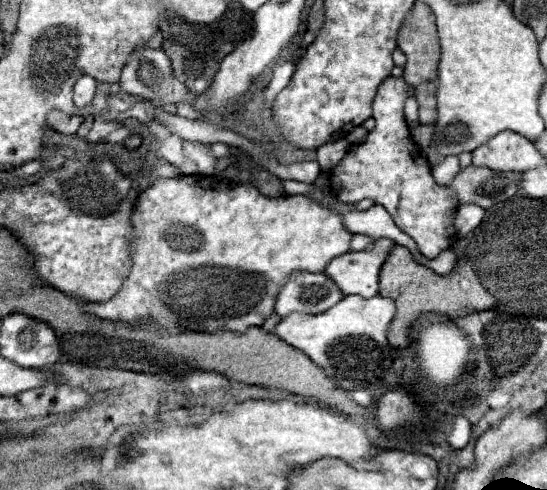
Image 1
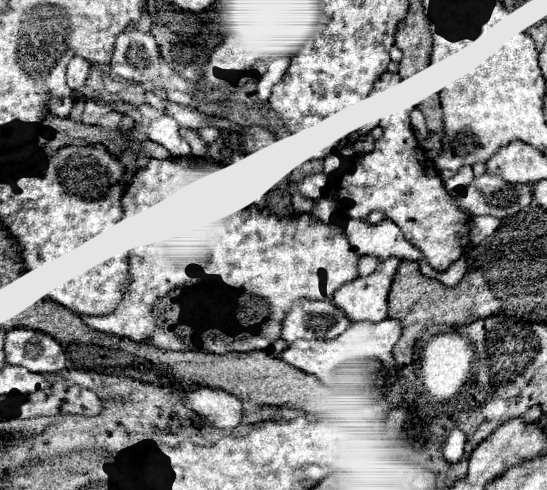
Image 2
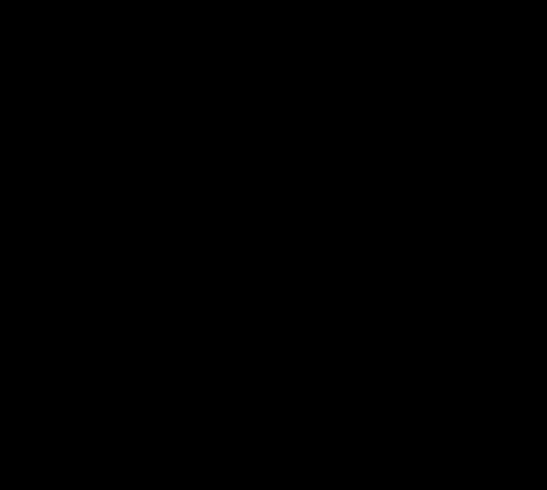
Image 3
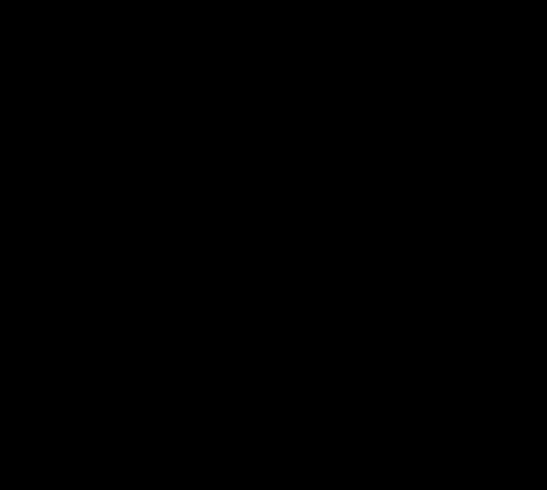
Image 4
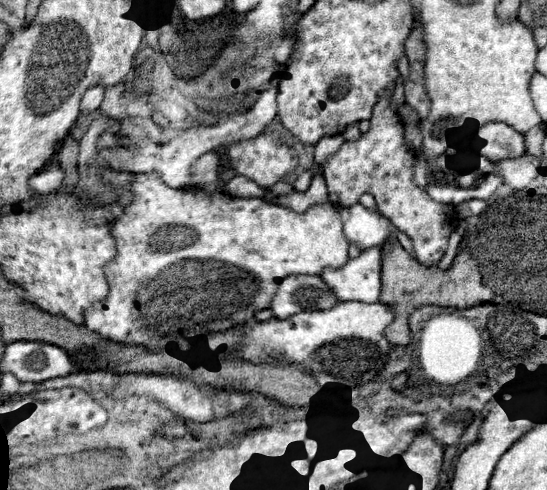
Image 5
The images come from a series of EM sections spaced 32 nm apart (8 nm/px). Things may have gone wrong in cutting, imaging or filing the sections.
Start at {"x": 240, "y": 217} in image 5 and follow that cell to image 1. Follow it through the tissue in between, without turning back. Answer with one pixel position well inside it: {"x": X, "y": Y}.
{"x": 207, "y": 256}

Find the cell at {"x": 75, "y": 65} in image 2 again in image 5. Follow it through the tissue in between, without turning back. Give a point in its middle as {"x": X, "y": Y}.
{"x": 92, "y": 101}

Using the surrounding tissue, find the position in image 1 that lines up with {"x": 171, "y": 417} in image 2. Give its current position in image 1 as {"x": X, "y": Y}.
{"x": 160, "y": 403}

